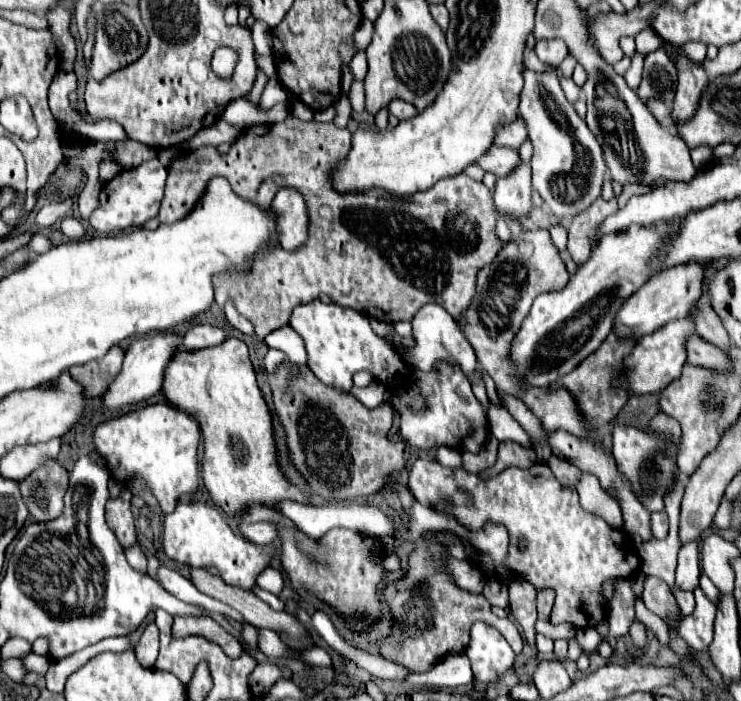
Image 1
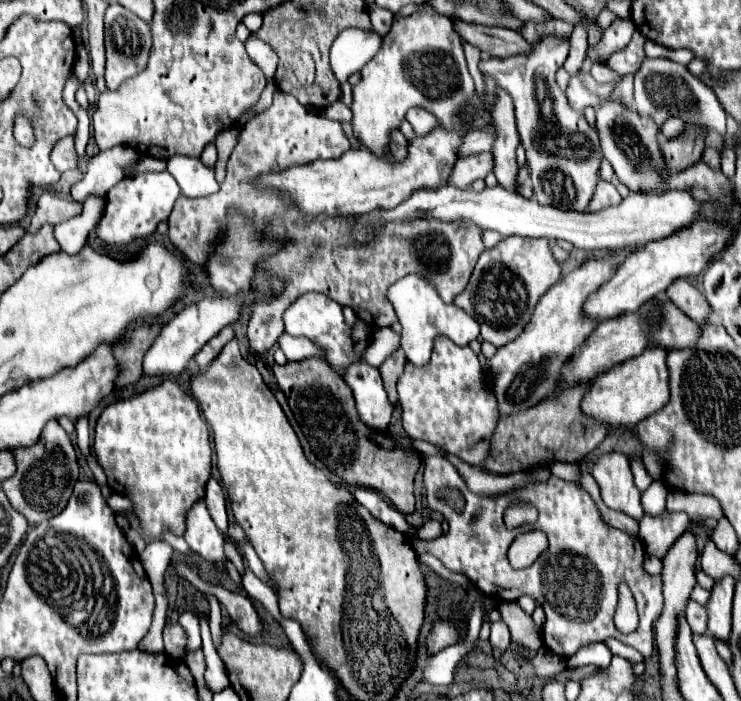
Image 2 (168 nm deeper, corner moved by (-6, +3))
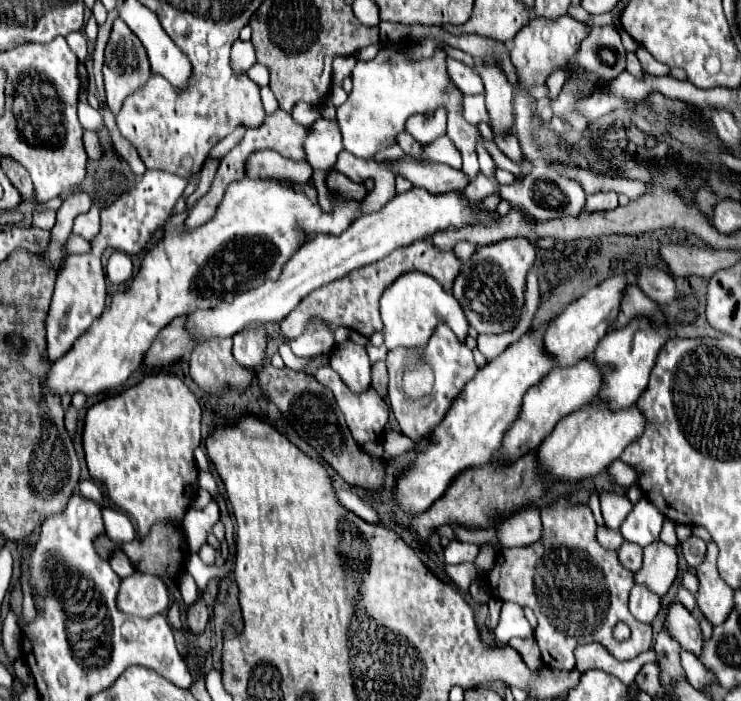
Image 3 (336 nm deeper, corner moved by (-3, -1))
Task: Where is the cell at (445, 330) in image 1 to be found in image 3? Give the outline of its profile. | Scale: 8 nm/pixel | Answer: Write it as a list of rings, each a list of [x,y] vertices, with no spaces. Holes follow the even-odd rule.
[[[405,272],[401,274],[383,294],[381,294],[381,320],[385,324],[385,346],[389,350],[405,346],[405,348],[423,348],[433,328],[441,322],[449,324],[449,328],[457,334],[461,342],[465,342],[467,336],[467,318],[459,306],[459,302],[437,284],[435,278],[421,272]]]

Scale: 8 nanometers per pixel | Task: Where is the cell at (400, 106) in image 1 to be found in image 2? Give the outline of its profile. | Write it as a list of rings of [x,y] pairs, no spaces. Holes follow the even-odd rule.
[[[410,108],[406,112],[406,120],[412,124],[414,132],[420,134],[420,136],[426,134],[426,132],[430,132],[438,124],[438,120],[428,110],[424,110],[424,108]]]

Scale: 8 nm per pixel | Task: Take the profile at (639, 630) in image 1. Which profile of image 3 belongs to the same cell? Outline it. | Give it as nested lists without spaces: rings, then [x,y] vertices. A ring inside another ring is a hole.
[[[561,498],[555,506],[541,510],[543,520],[543,538],[533,546],[523,548],[505,548],[489,572],[487,580],[491,584],[493,594],[499,600],[511,600],[519,606],[527,606],[535,612],[539,626],[535,630],[535,640],[541,648],[541,658],[545,666],[557,670],[573,670],[575,668],[575,648],[579,644],[599,642],[605,650],[617,660],[633,660],[641,652],[647,652],[653,644],[653,630],[647,624],[641,624],[629,612],[629,592],[633,586],[633,572],[623,568],[617,560],[615,550],[605,550],[595,538],[595,520],[589,506],[569,506],[567,498]],[[625,622],[631,628],[629,640],[615,640],[613,628],[615,624]]]

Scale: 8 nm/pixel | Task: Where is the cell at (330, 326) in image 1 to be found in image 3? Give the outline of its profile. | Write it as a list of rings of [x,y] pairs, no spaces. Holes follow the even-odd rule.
[[[311,322],[303,336],[289,340],[289,346],[293,354],[301,358],[319,356],[333,350],[333,332],[323,322]]]

